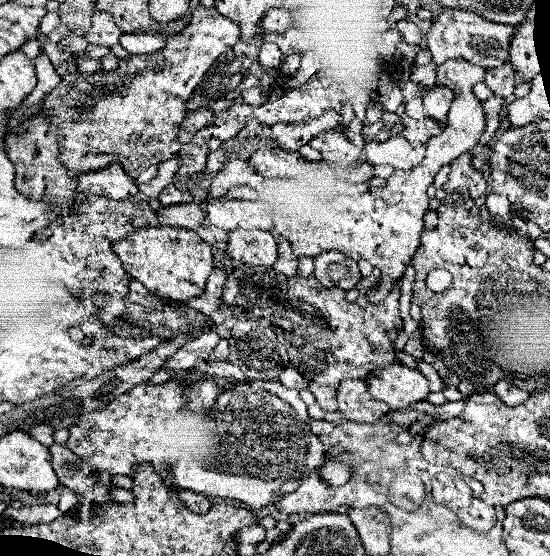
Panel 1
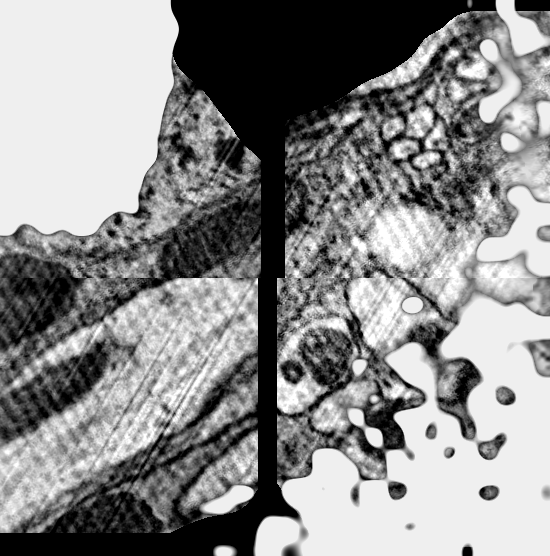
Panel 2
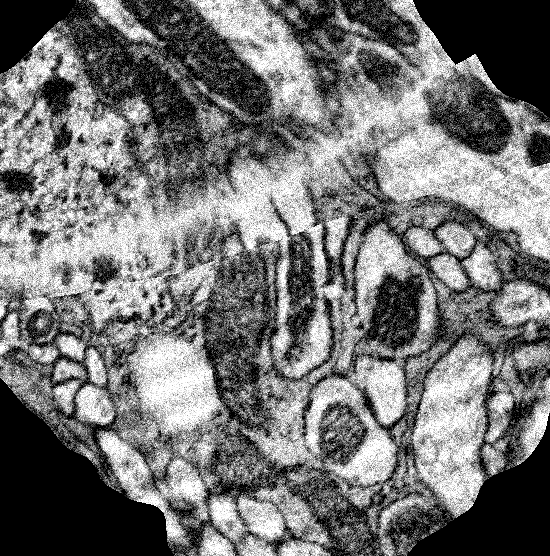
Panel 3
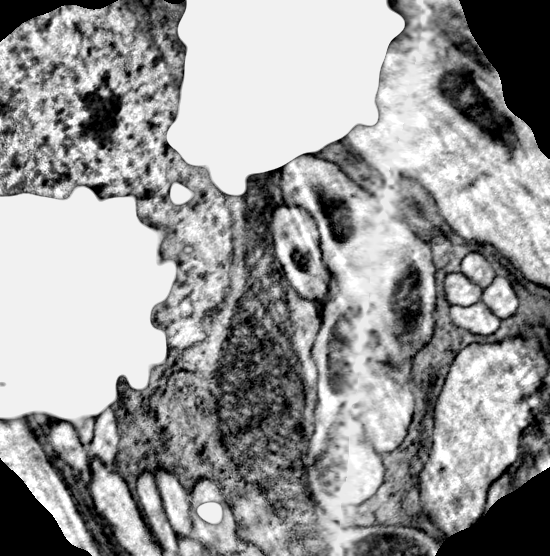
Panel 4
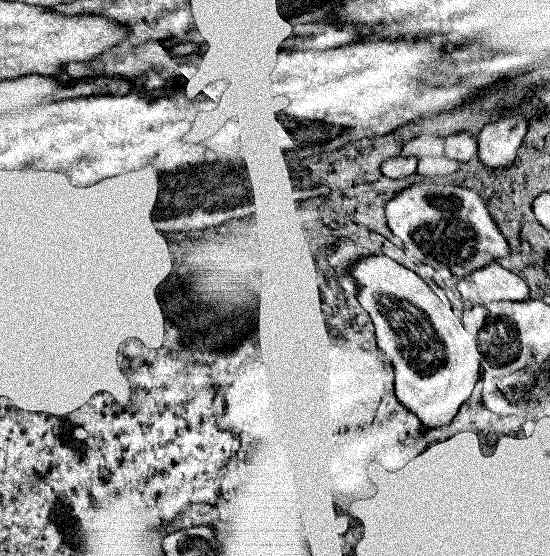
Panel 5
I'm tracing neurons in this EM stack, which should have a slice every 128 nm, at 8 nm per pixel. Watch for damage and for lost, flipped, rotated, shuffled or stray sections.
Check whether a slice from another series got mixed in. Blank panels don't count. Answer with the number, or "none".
1

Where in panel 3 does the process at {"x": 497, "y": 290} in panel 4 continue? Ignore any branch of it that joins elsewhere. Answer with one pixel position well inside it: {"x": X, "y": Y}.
{"x": 480, "y": 268}

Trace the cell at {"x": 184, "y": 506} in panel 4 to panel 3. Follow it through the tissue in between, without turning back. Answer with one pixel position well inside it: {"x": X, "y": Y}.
{"x": 223, "y": 516}

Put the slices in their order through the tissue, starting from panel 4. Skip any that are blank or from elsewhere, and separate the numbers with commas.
4, 3, 5, 2

